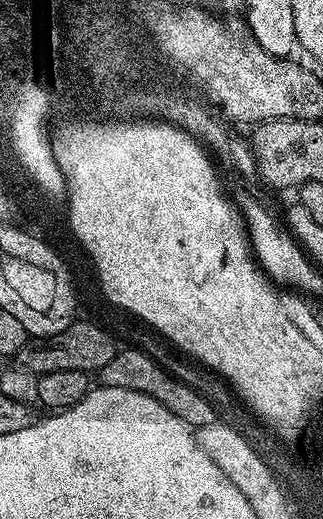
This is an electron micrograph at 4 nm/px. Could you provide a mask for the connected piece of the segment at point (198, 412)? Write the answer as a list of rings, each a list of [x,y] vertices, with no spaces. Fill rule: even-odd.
[[[117,350],[116,356],[98,372],[98,379],[105,387],[130,389],[154,397],[154,401],[166,405],[166,409],[170,409],[170,413],[174,413],[193,429],[199,429],[217,422],[215,411],[207,394],[199,395],[190,384],[175,379],[166,368],[159,367],[144,351]]]

